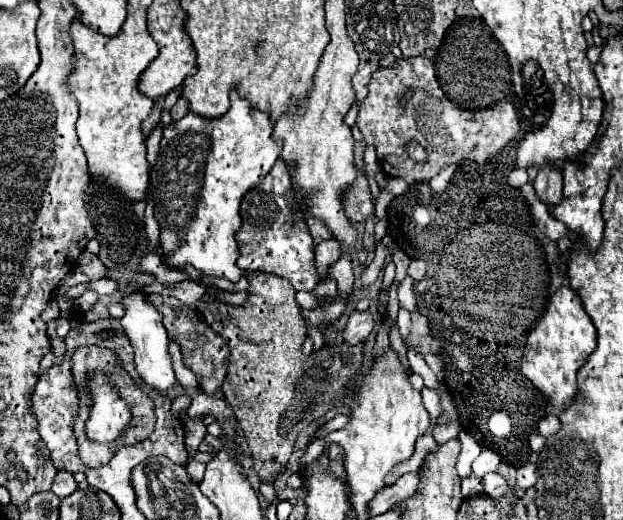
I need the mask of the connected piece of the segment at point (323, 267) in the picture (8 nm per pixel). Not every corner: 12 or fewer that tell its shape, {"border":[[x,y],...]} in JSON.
{"border":[[332,239],[316,245],[316,269],[326,277],[342,255]]}

